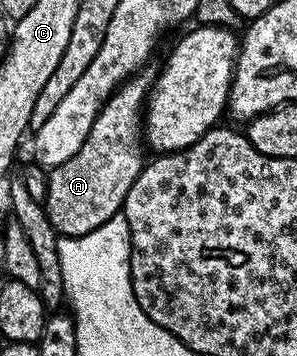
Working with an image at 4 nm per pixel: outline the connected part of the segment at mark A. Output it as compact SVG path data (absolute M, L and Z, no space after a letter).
M145 74L130 76L99 110L91 134L87 134L87 142L83 142L67 162L48 173L43 205L51 226L61 236L87 234L124 209L127 194L147 163L143 113L150 87L150 77L145 77Z

